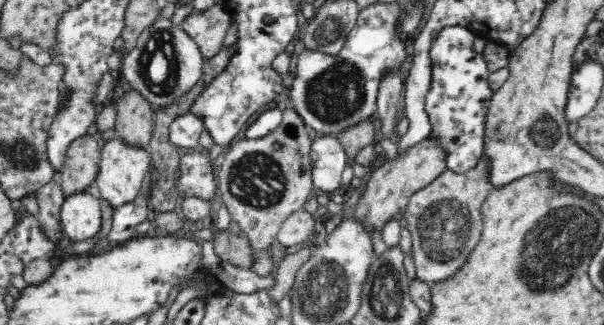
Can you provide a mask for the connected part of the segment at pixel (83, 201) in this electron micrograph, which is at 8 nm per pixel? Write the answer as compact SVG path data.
M86 191L66 196L59 221L66 239L83 241L93 237L101 223L101 199Z

